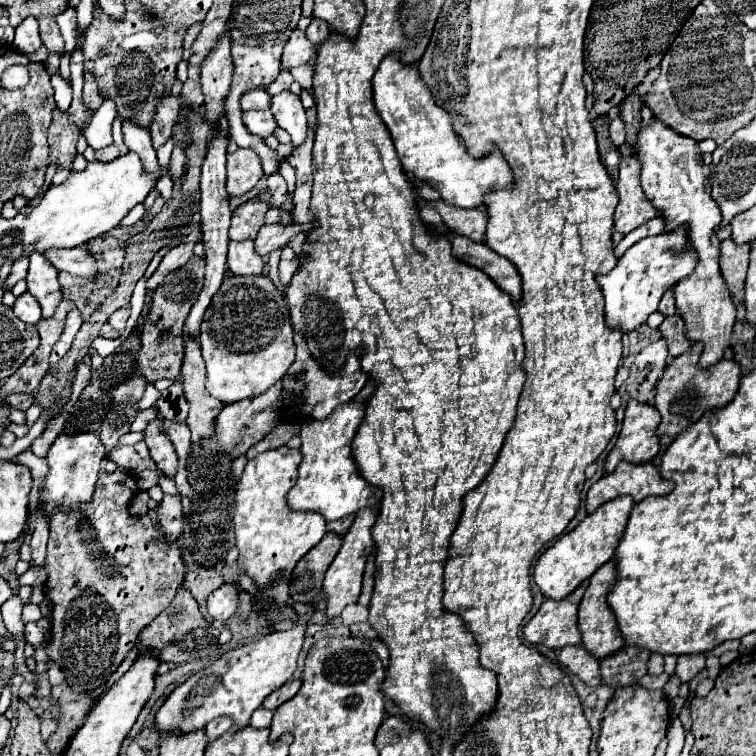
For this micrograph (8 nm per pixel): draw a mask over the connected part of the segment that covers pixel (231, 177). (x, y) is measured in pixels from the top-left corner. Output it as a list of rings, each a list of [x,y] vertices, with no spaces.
[[[237,149],[227,155],[227,195],[237,197],[251,191],[263,177],[261,161],[251,149]]]

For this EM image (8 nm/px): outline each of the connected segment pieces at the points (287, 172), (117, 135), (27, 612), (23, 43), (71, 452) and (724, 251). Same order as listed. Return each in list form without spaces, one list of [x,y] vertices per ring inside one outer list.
[[[282,160],[279,168],[279,173],[286,181],[288,193],[293,195],[296,187],[296,175],[294,169],[286,160]]]
[[[117,115],[112,126],[112,137],[114,144],[118,147],[120,154],[125,155],[129,152],[123,140],[121,118]]]
[[[27,603],[23,607],[23,613],[21,613],[21,619],[23,623],[29,623],[29,621],[39,621],[43,615],[41,615],[41,609],[39,605],[33,605],[33,603]]]
[[[27,17],[17,29],[15,29],[15,41],[13,41],[13,49],[23,53],[23,55],[31,55],[41,47],[41,37],[39,37],[39,29],[37,29],[37,21],[35,17]]]
[[[61,433],[55,439],[47,455],[49,477],[45,481],[45,491],[41,495],[49,515],[55,505],[77,505],[77,503],[91,501],[97,475],[101,469],[101,459],[105,457],[105,453],[107,449],[95,433]]]
[[[731,237],[721,241],[721,275],[725,287],[743,301],[743,281],[749,265],[749,245],[737,245]]]

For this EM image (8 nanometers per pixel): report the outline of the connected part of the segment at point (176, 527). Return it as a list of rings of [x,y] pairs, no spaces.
[[[181,493],[165,495],[157,507],[157,521],[167,539],[177,539],[181,533]]]

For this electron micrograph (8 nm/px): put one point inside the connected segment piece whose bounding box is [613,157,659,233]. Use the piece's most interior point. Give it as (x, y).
(634, 208)

